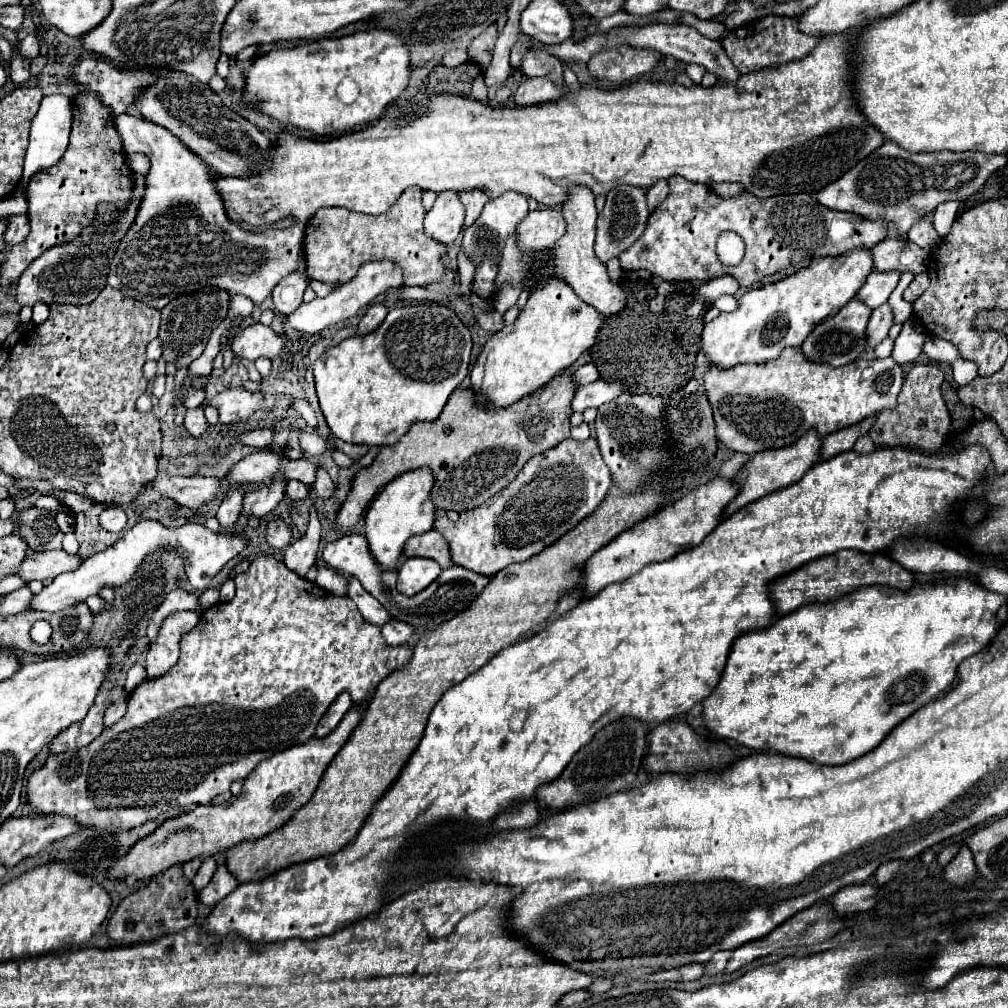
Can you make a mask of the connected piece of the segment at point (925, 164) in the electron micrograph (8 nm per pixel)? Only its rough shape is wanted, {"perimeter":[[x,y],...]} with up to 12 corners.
{"perimeter":[[885,141],[811,197],[899,237],[1005,163]]}

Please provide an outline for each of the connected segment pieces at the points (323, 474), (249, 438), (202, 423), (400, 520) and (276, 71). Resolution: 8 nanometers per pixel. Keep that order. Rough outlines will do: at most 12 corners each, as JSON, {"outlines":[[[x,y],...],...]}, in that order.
{"outlines":[[[319,467],[315,493],[321,499],[329,499],[335,491],[335,485],[327,471]],[[273,429],[249,431],[241,439],[253,449],[265,449],[273,441]],[[187,409],[183,427],[189,435],[201,437],[207,429],[203,409]],[[433,471],[387,483],[365,513],[377,563],[397,569],[411,535],[433,529]],[[389,29],[273,49],[249,105],[321,137],[379,119],[409,83]]]}

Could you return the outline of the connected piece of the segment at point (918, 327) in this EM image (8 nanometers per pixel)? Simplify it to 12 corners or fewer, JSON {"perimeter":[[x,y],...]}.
{"perimeter":[[914,319],[902,325],[891,357],[899,365],[923,351],[925,327]]}

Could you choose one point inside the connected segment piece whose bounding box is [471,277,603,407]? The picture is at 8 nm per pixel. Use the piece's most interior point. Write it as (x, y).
(555, 327)

